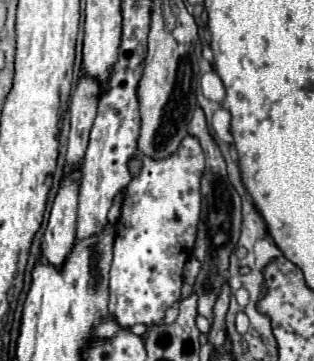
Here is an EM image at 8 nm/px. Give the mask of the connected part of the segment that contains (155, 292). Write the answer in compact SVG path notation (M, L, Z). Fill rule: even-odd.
M186 135L180 149L170 159L146 159L140 175L130 181L116 225L114 257L110 265L108 309L118 317L118 323L158 325L166 309L180 299L182 269L198 233L202 173L202 147L198 147L198 139Z

